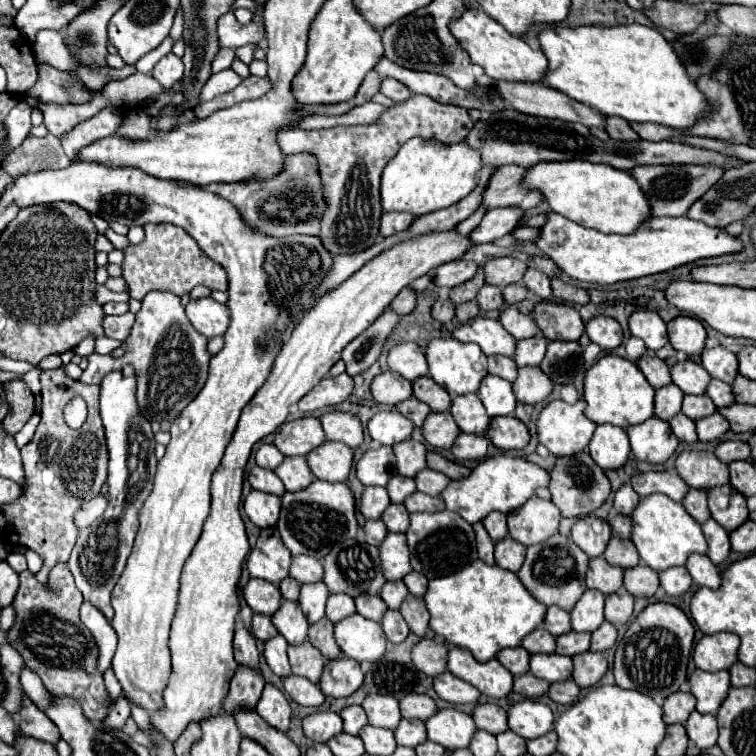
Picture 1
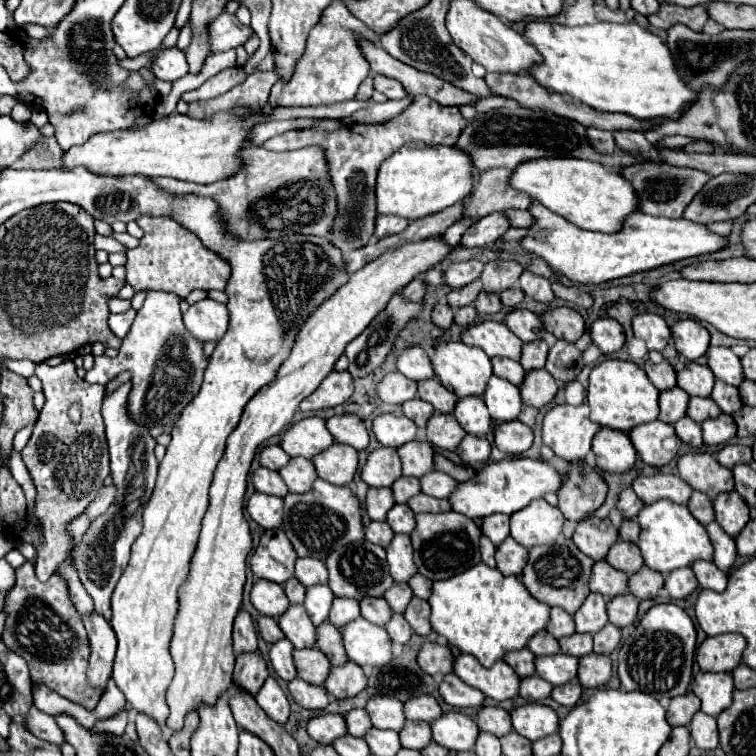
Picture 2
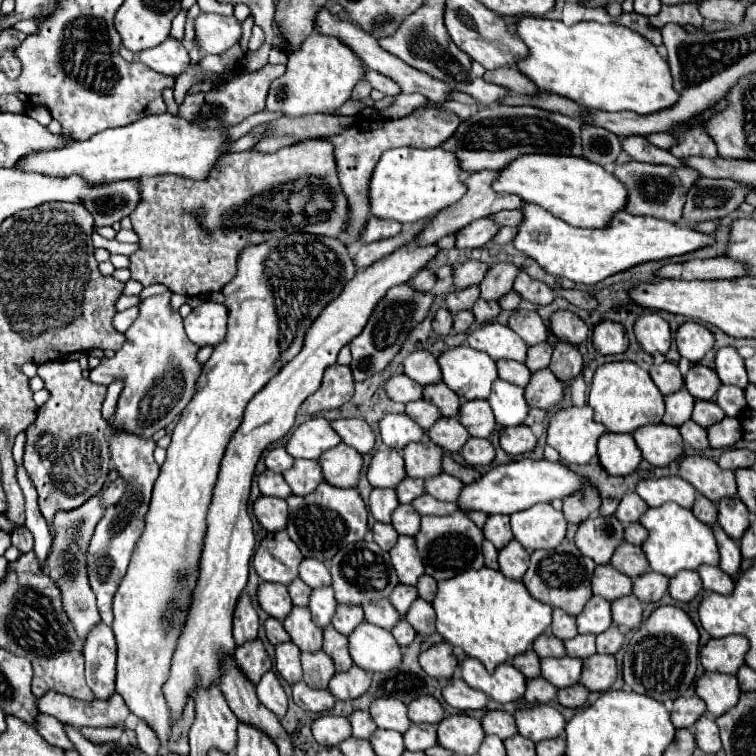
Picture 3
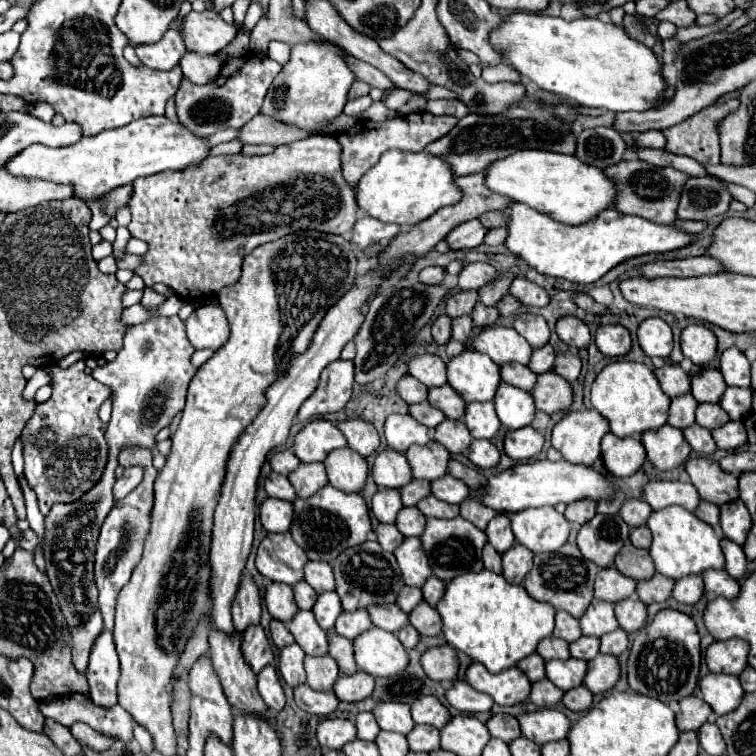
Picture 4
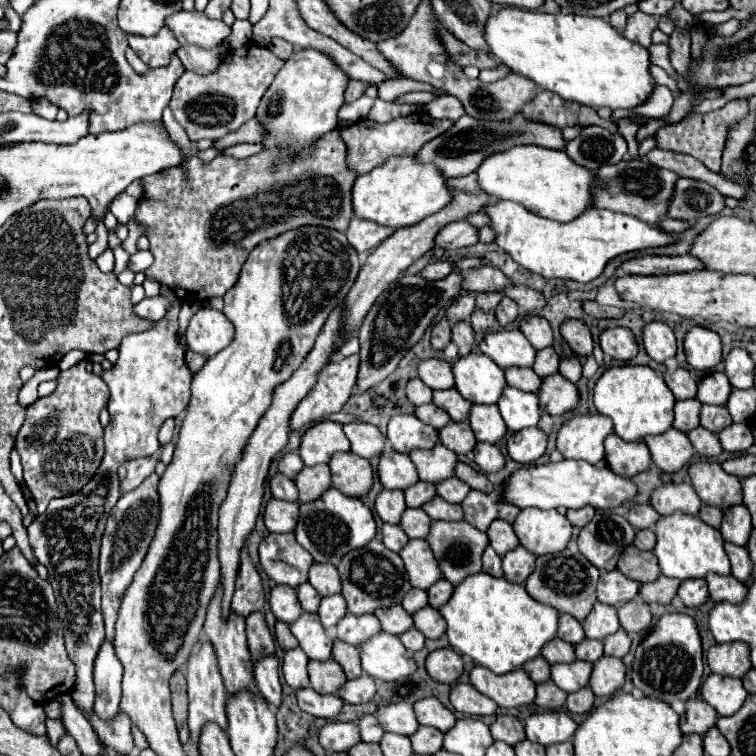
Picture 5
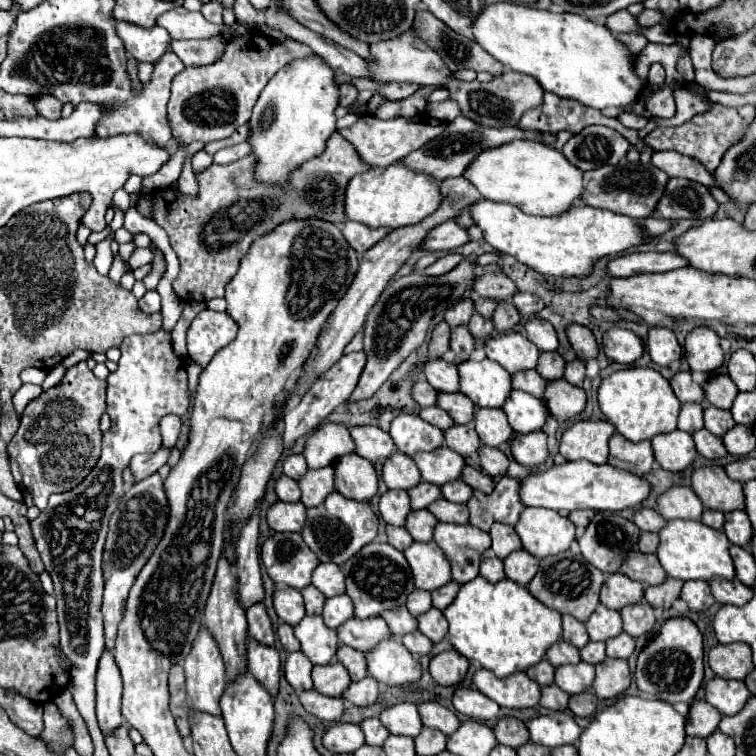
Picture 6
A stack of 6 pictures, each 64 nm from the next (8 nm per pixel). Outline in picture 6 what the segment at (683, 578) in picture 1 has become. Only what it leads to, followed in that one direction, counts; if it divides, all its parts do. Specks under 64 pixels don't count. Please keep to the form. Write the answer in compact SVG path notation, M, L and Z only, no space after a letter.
M688 580L688 582L684 582L680 598L694 612L702 612L714 602L712 592L710 592L710 584L704 582L704 580Z

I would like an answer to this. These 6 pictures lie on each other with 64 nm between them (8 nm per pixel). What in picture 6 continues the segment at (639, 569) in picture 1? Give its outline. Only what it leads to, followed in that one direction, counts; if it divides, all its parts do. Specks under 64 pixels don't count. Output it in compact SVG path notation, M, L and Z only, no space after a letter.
M666 578L662 584L658 586L646 586L644 588L644 600L650 606L662 606L662 608L670 608L672 602L680 596L682 590L682 580L676 578Z

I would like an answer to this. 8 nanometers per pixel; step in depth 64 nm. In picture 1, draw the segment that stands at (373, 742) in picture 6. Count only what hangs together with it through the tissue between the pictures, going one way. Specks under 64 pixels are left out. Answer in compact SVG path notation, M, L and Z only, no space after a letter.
M346 706L340 712L340 718L344 722L344 732L346 734L358 734L362 730L362 726L368 724L366 712L362 710L362 706Z

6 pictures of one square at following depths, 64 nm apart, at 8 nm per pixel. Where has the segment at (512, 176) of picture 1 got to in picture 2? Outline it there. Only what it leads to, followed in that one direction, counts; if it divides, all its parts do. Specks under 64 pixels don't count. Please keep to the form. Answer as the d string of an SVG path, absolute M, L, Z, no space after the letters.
M494 168L482 172L482 178L474 182L472 194L466 198L466 216L470 218L484 218L492 212L504 212L510 208L528 210L532 200L524 196L524 192L512 190L506 182L510 180L512 170L508 168Z

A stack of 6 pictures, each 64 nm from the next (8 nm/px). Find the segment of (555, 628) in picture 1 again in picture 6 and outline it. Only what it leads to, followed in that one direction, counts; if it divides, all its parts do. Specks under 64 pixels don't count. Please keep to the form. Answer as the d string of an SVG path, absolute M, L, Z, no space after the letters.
M564 614L562 616L562 640L574 644L576 648L582 648L582 646L588 644L590 638L588 638L588 632L586 632L582 622L578 622L576 618Z

